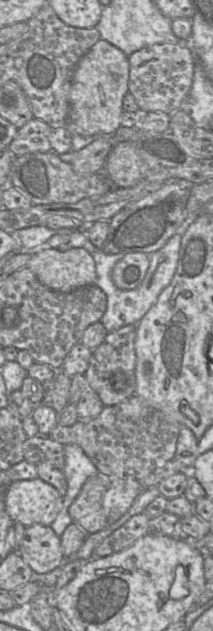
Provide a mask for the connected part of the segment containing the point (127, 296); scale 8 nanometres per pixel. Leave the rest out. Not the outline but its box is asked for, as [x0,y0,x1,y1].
[92,222,189,332]

